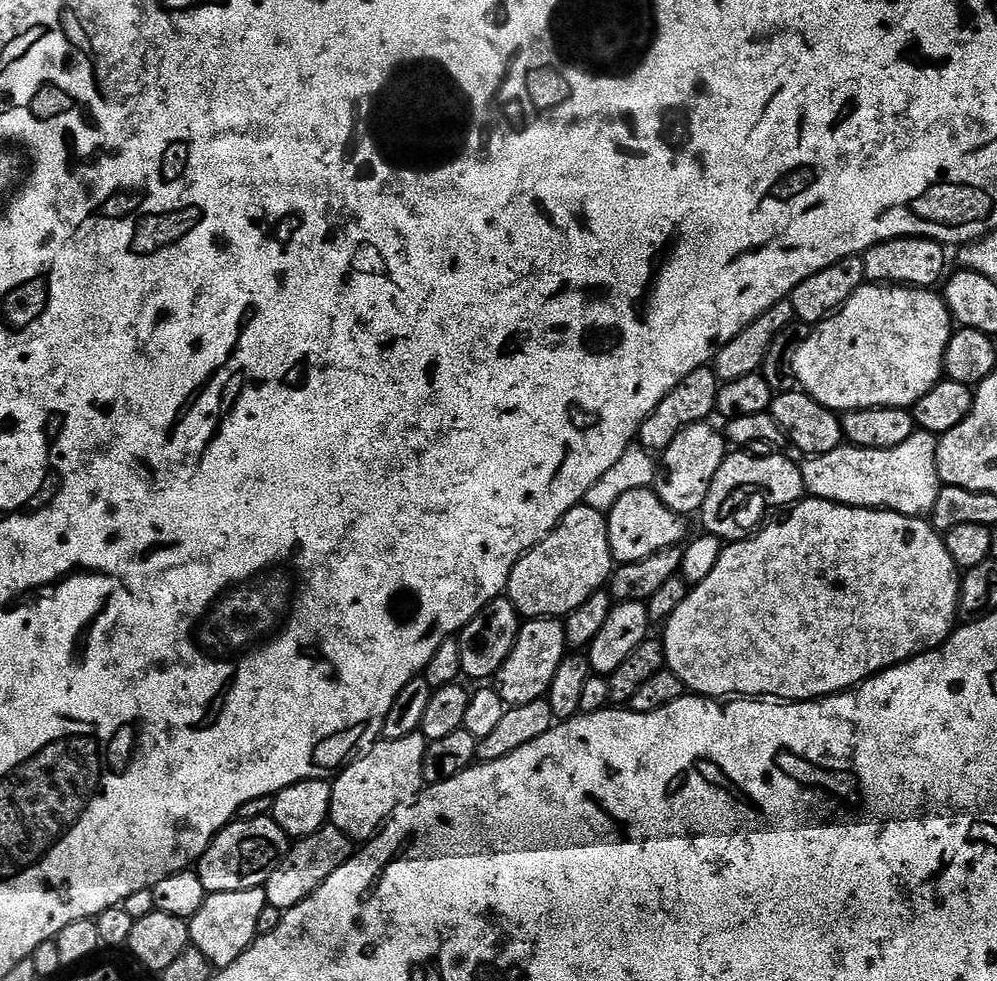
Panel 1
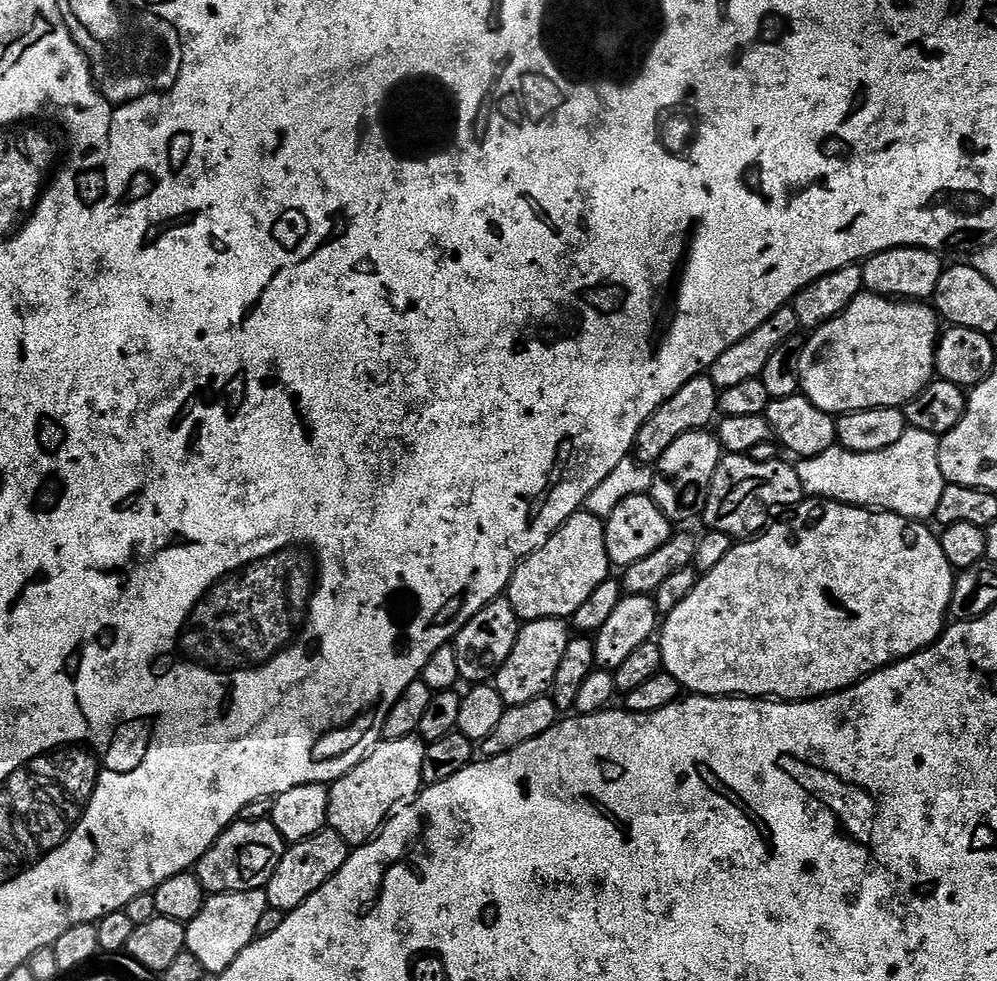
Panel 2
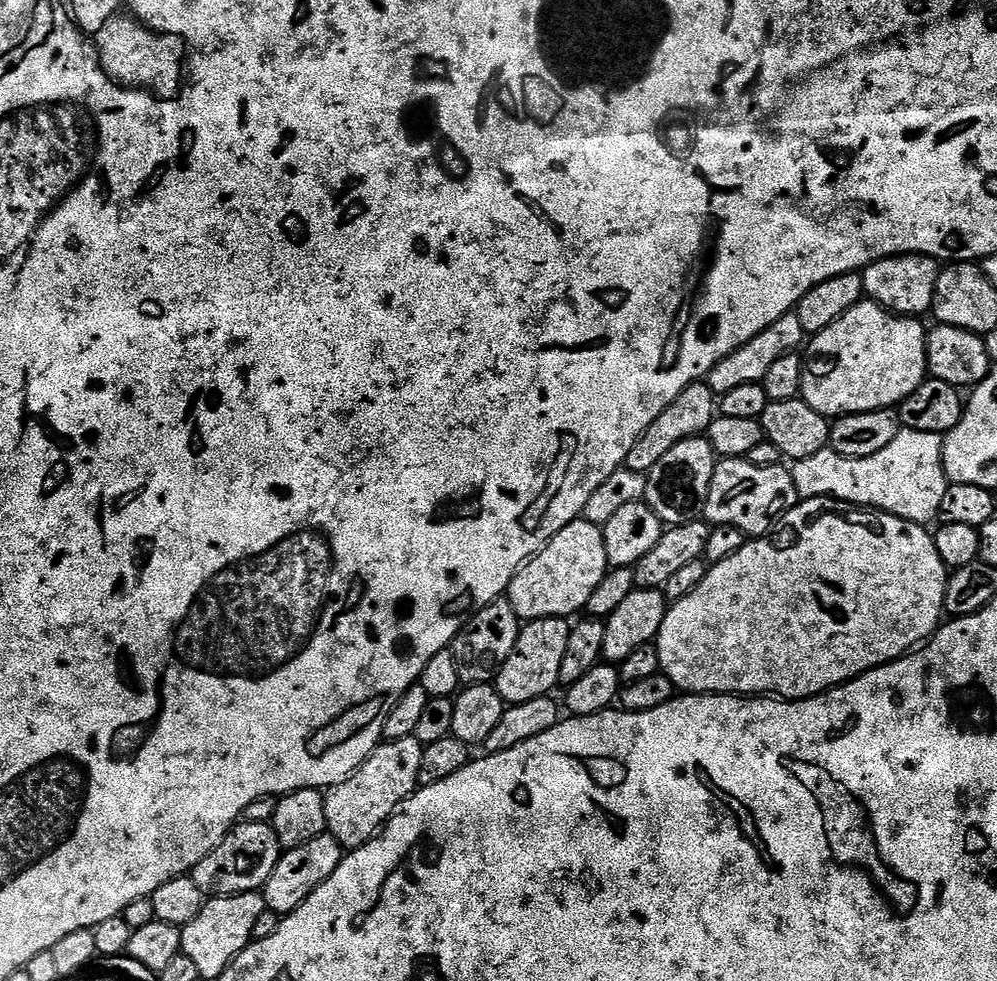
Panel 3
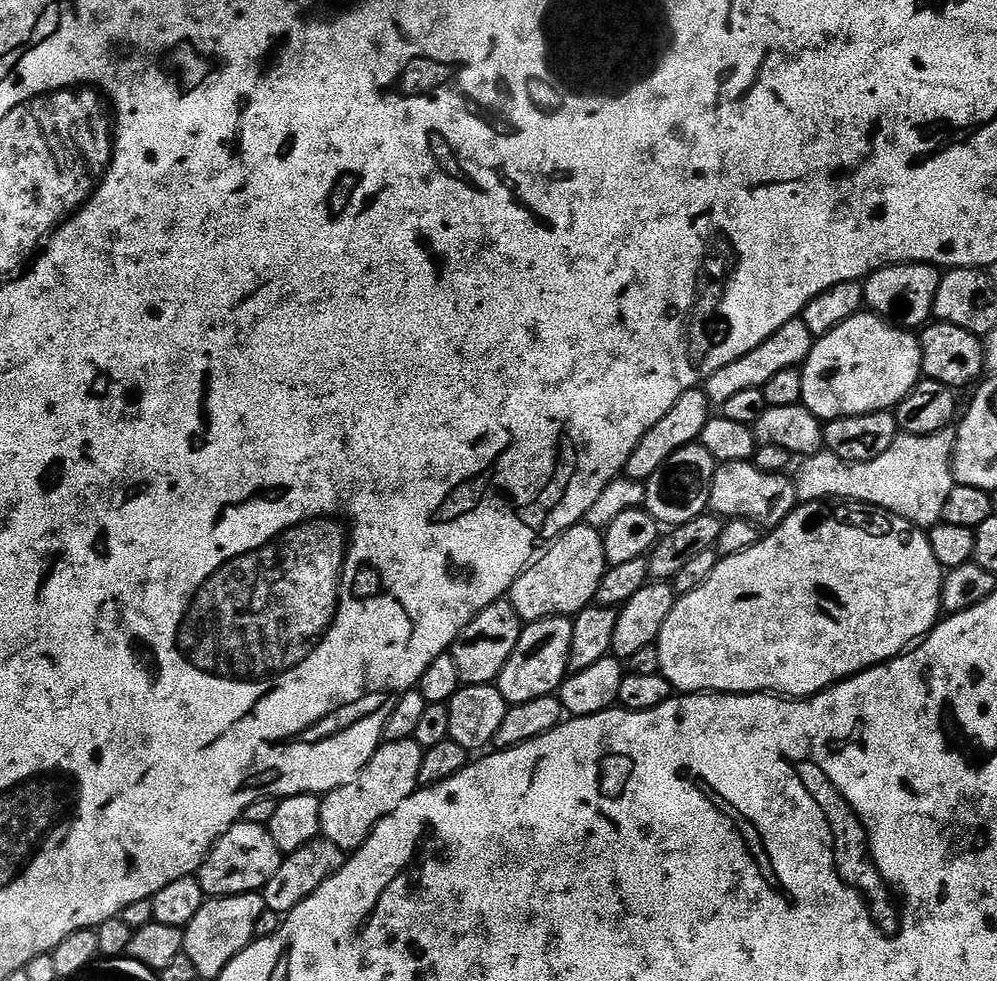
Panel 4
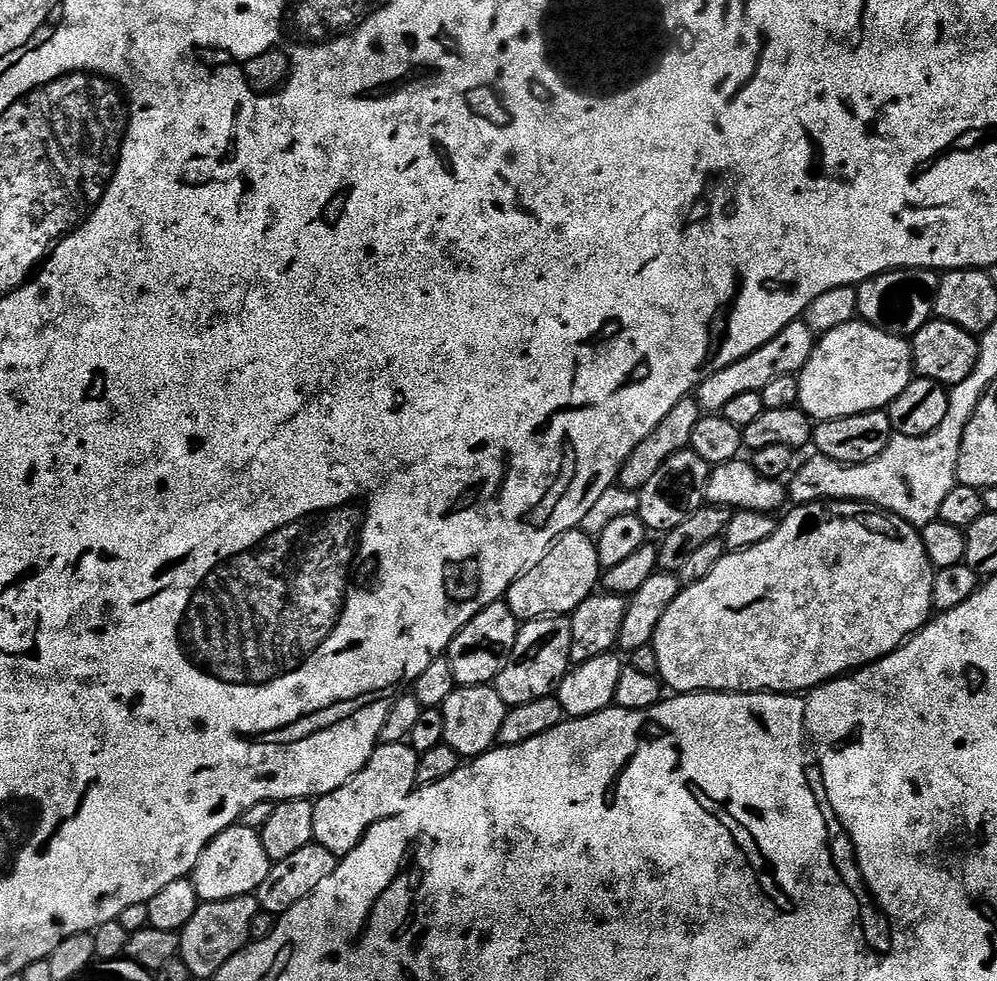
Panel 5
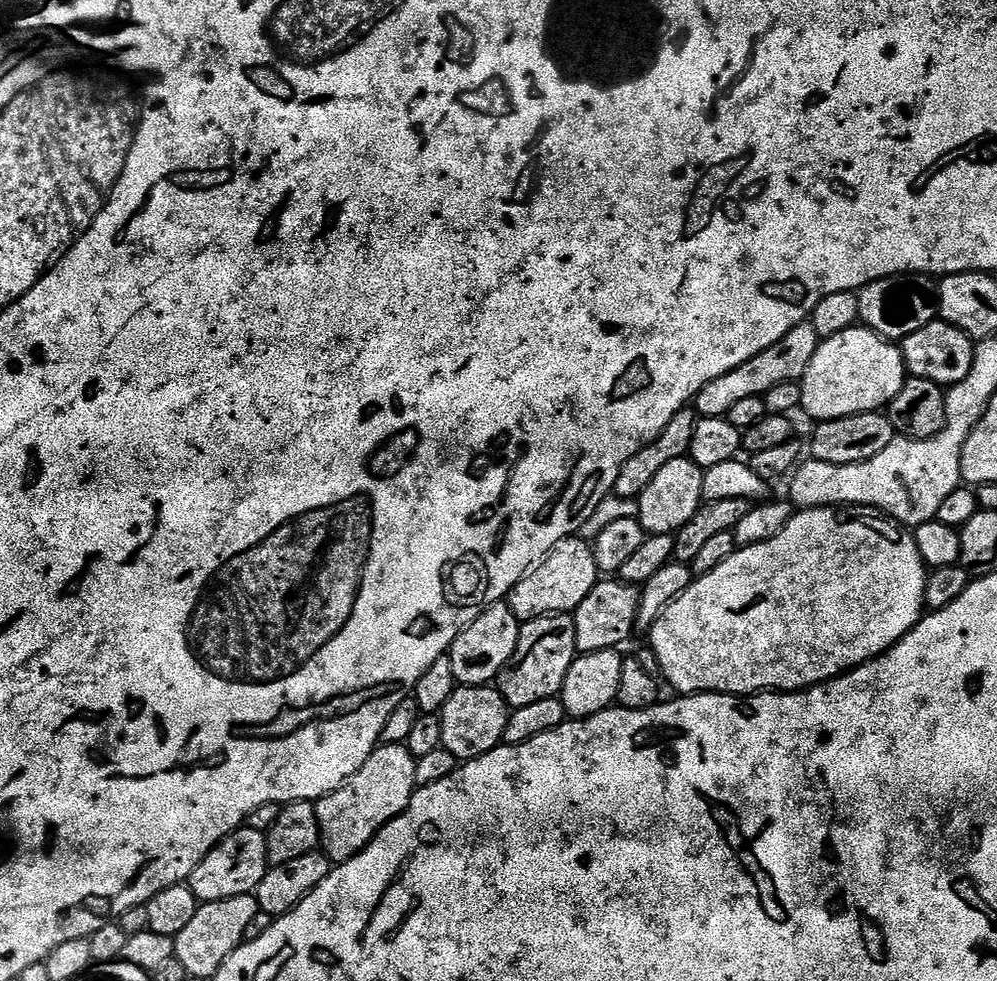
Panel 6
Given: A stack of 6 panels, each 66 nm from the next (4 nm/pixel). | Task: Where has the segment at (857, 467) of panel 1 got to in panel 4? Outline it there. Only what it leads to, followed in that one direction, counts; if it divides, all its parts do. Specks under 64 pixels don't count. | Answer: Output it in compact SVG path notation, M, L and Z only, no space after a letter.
M946 427L929 436L897 435L886 454L878 454L878 458L866 462L850 464L839 460L833 452L821 450L807 457L794 475L796 499L811 502L835 498L840 502L870 504L906 518L918 528L930 530L941 523L942 506L946 506L946 494L950 494L954 483L952 447L955 445L956 433Z

